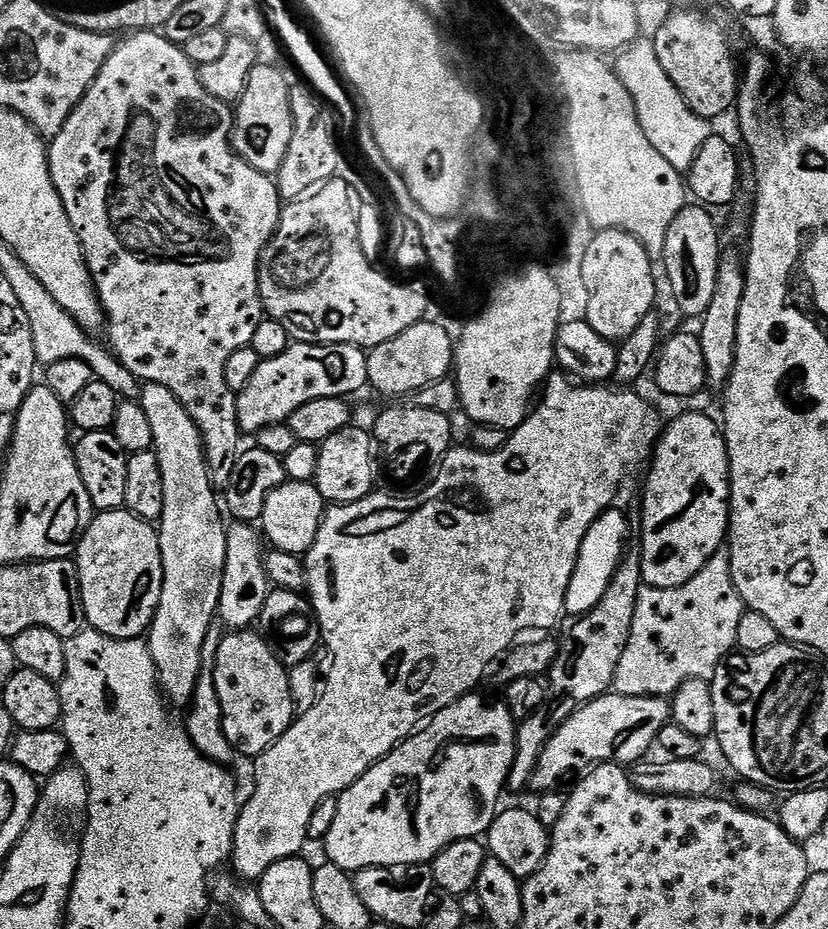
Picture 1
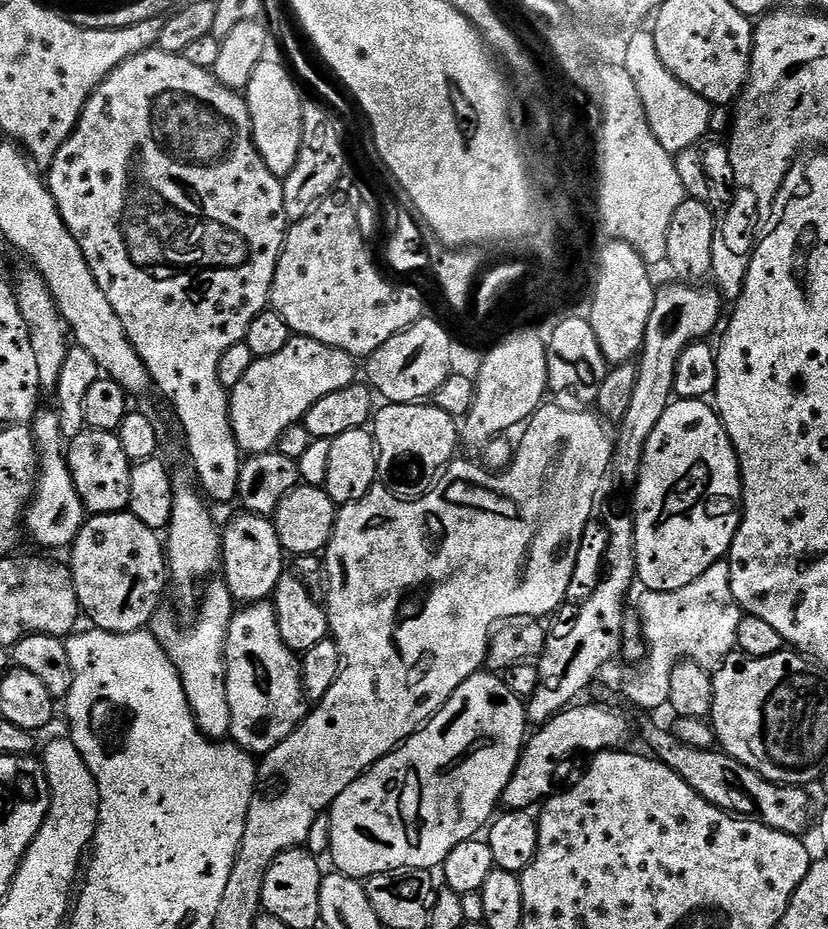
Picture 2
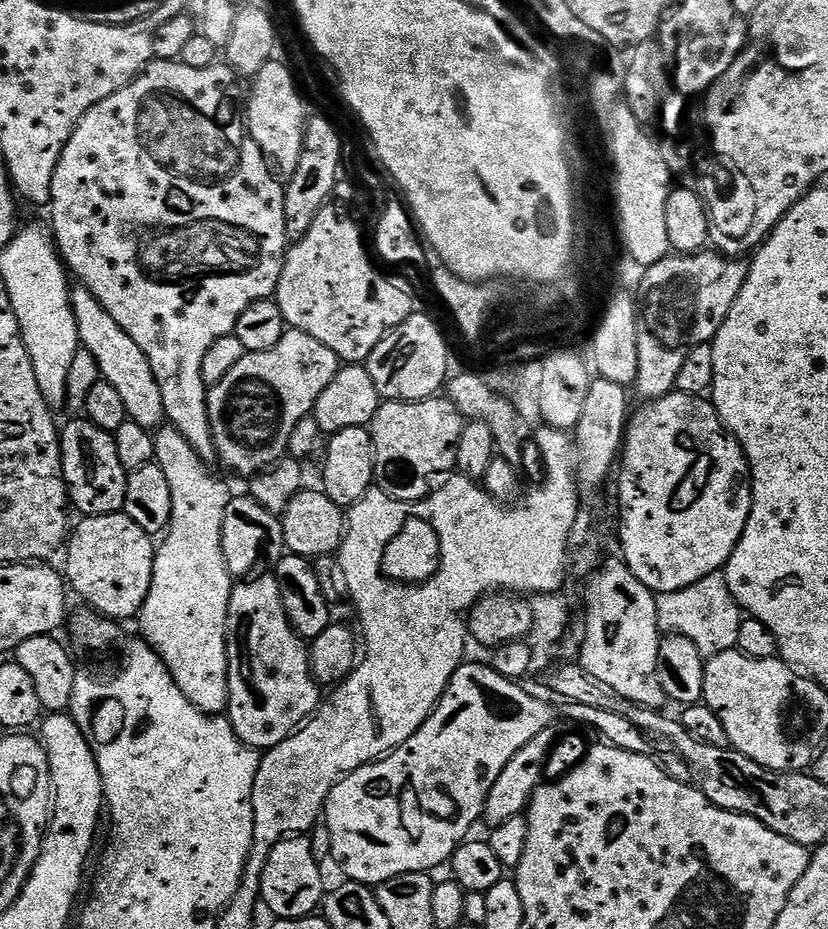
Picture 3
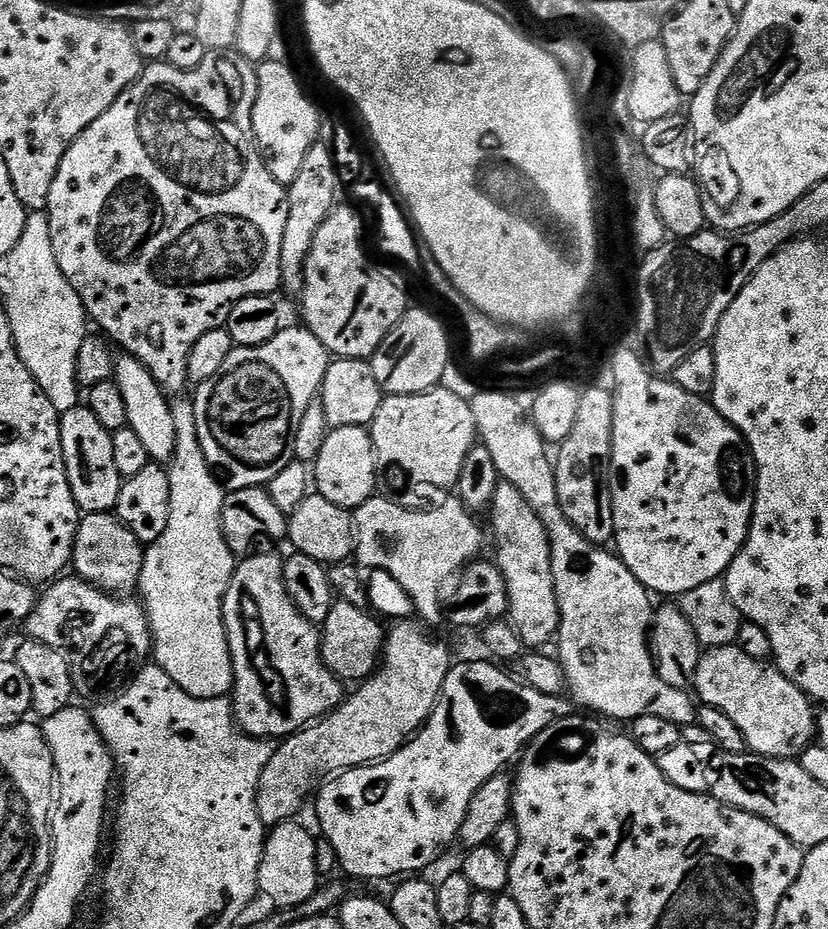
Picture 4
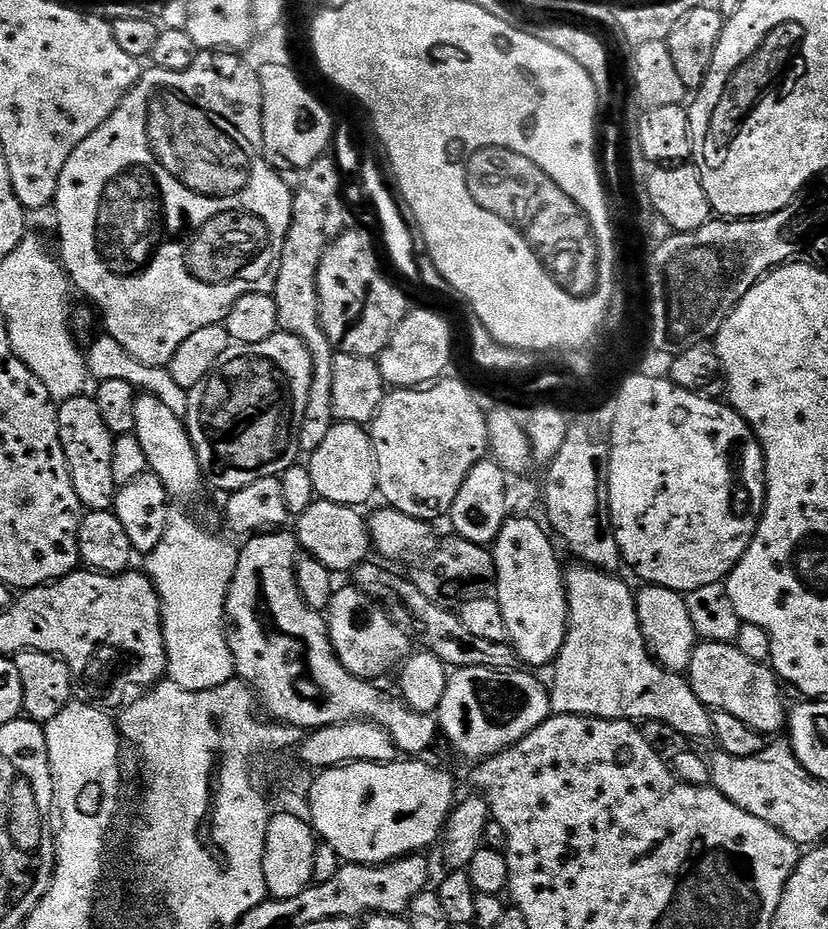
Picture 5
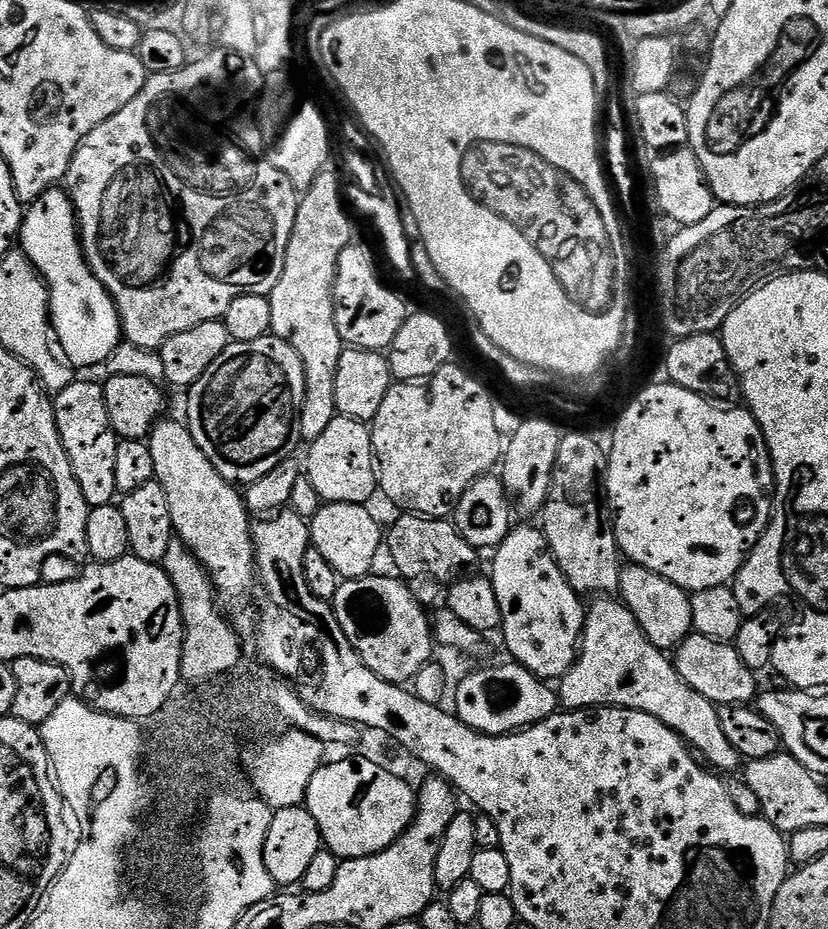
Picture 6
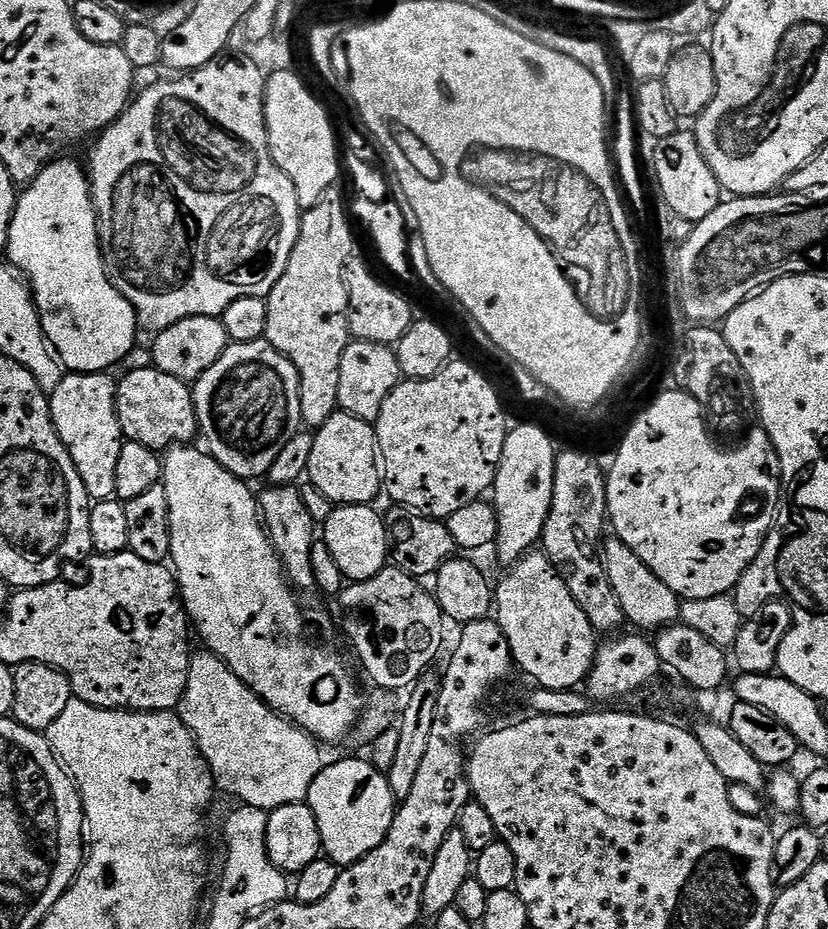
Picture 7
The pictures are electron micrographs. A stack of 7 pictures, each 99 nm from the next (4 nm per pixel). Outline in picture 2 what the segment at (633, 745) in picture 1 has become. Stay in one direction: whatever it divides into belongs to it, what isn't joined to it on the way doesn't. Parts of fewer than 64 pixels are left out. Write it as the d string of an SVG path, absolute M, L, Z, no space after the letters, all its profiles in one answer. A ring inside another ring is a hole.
M576 702L571 706L560 709L555 716L551 716L545 724L539 725L527 737L523 750L520 751L520 761L516 764L514 774L508 782L506 782L506 790L500 795L500 804L508 810L528 810L533 806L539 805L541 802L553 795L552 779L556 776L556 767L567 758L571 752L588 752L587 754L595 754L605 750L616 750L628 740L628 720L617 709L612 706L605 706L599 702L591 702L592 704L580 704L584 702Z

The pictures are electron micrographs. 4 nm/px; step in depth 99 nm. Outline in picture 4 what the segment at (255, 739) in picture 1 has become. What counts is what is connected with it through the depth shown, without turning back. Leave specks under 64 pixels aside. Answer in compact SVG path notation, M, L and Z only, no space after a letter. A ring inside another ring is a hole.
M258 552L243 557L237 563L236 569L233 571L232 581L229 584L229 589L226 590L224 598L225 630L228 632L229 652L232 655L233 662L233 682L235 684L230 699L232 701L232 711L236 714L236 722L246 735L257 738L277 738L276 736L287 738L293 736L295 732L299 732L300 729L308 727L309 724L323 720L329 712L344 703L346 691L344 692L345 685L342 681L324 665L324 659L320 653L321 629L309 622L298 610L298 606L294 606L294 602L290 602L290 594L286 594L283 559L279 555L276 557L272 552Z

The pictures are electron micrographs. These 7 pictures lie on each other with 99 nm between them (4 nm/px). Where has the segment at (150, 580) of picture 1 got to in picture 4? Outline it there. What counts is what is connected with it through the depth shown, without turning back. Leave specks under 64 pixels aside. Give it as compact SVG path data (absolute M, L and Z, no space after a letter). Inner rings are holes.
M89 512L81 519L76 535L76 544L72 548L71 567L76 568L75 575L88 584L93 584L103 592L109 594L132 594L137 591L140 575L142 574L142 562L144 561L145 545L141 544L134 534L115 515L107 512Z

